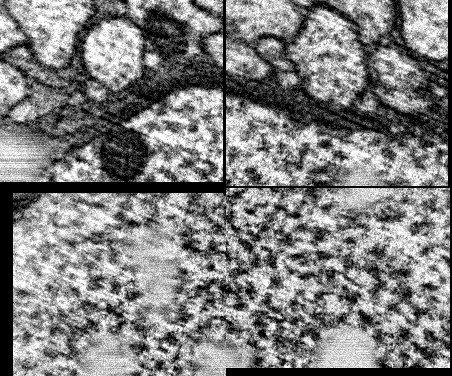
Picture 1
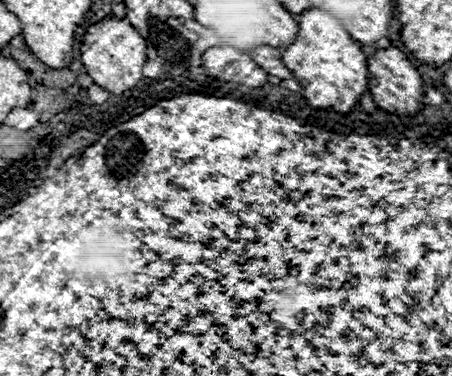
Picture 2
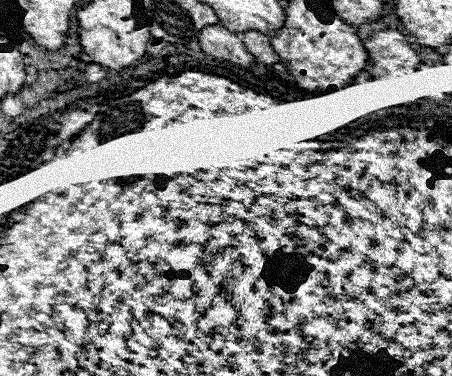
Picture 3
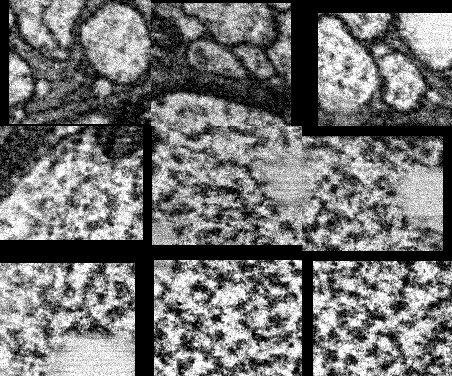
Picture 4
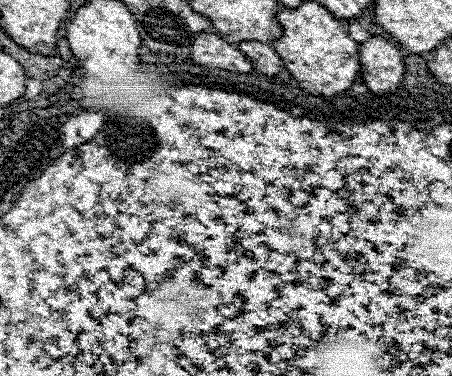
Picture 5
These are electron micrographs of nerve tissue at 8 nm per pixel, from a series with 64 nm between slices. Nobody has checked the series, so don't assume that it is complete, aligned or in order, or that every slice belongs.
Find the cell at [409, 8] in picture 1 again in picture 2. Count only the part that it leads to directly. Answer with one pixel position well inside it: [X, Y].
[438, 22]

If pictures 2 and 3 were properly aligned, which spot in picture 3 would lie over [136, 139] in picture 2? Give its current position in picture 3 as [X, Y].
[134, 113]

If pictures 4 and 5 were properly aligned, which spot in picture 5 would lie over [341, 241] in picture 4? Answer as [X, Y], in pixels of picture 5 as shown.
[351, 231]

